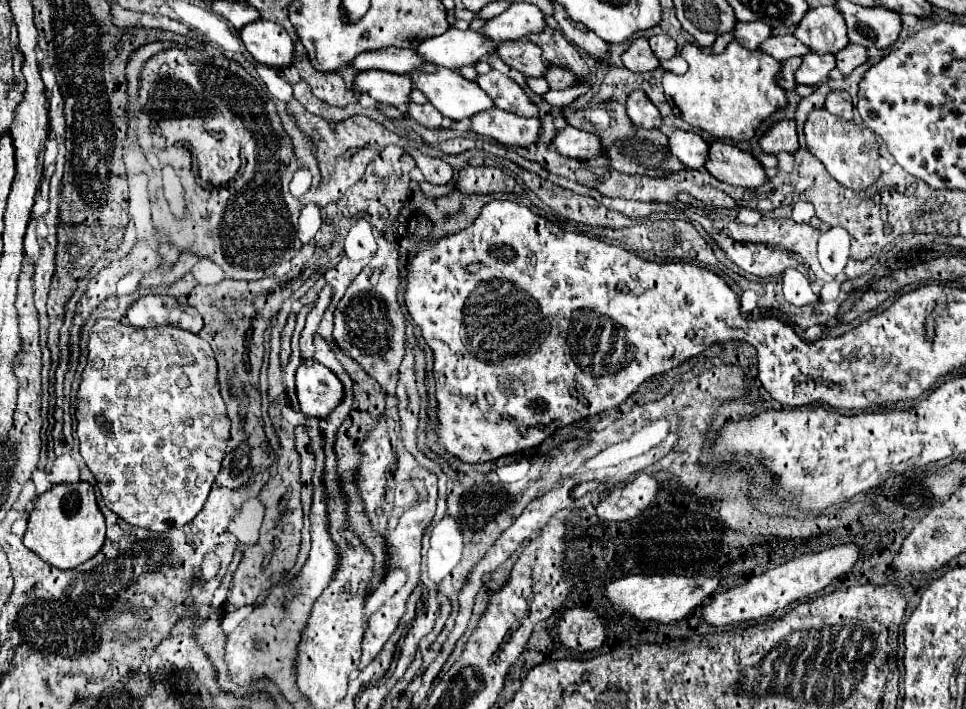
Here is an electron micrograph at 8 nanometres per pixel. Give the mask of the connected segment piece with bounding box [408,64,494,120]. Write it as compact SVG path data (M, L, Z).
M420 64L418 70L410 72L408 74L414 88L418 88L420 92L428 94L428 102L446 118L452 118L452 120L462 120L462 118L470 118L482 110L488 110L492 108L492 98L488 98L488 94L478 86L474 84L472 80L466 80L462 78L456 70L448 70L448 68L442 68L442 66L432 66L432 64Z

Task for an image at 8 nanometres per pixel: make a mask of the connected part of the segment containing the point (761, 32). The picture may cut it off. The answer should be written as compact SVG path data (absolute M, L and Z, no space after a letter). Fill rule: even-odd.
M736 22L734 30L732 30L734 42L742 44L748 50L756 50L760 46L760 42L770 38L770 34L772 34L772 30L764 22Z

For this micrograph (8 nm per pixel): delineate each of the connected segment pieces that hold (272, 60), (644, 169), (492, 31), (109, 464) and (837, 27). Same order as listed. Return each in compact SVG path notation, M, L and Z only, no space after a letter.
M262 18L250 22L240 30L240 38L246 50L258 62L268 64L272 68L284 68L292 64L294 44L288 32L276 22L266 22Z
M614 100L600 102L588 110L576 110L572 104L562 106L562 118L566 120L566 124L574 128L596 134L602 142L602 154L610 160L610 168L618 172L640 174L640 176L668 176L684 168L684 164L680 164L680 160L670 152L668 138L664 132L636 128L628 120L624 106Z
M510 4L506 12L488 20L482 26L482 34L490 36L494 42L520 40L532 32L540 32L544 28L544 14L534 4Z
M102 318L90 328L88 338L88 362L82 372L82 382L76 392L76 434L80 440L80 454L86 460L86 466L96 476L98 490L104 498L104 504L118 514L122 520L126 520L132 526L148 528L154 532L166 532L174 526L184 526L196 518L196 514L202 510L210 486L214 478L220 472L226 444L230 440L230 420L226 416L226 404L220 396L220 386L216 378L216 360L210 344L202 340L198 334L192 334L188 330L176 328L176 326L152 326L152 328L138 328L130 326L126 320L110 320Z
M834 6L810 8L796 26L794 36L816 54L836 54L848 44L846 22Z

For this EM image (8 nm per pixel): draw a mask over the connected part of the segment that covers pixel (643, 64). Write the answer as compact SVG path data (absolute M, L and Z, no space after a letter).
M638 36L636 40L632 40L628 50L622 54L622 64L630 72L648 72L648 70L658 68L658 58L650 50L648 40L644 36Z

